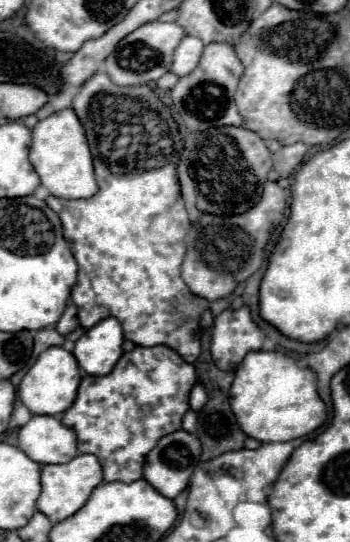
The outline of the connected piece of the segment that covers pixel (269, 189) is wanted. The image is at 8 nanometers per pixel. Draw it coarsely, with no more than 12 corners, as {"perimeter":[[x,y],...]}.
{"perimeter":[[264,183],[244,215],[204,213],[190,229],[182,279],[206,301],[264,263],[286,191]]}

